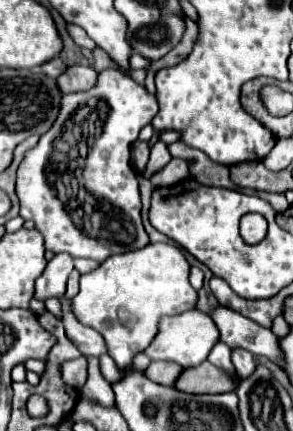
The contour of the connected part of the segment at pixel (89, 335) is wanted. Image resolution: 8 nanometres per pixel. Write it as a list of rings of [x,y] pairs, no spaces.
[[[64,299],[62,301],[62,309],[64,309],[64,329],[68,339],[80,349],[80,353],[84,357],[100,357],[106,355],[106,343],[102,339],[102,335],[82,323],[78,323],[78,319],[74,319],[72,311],[70,311],[70,301]]]

